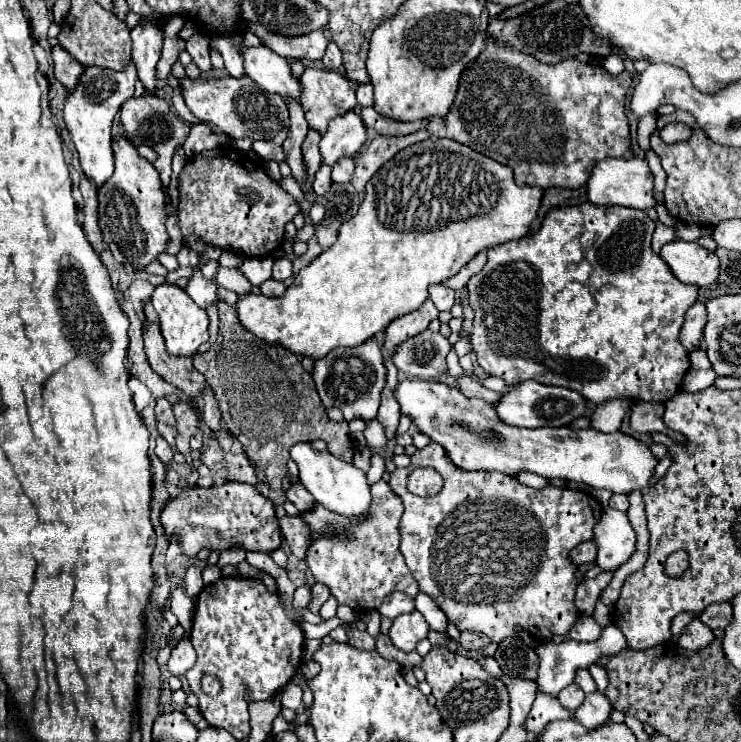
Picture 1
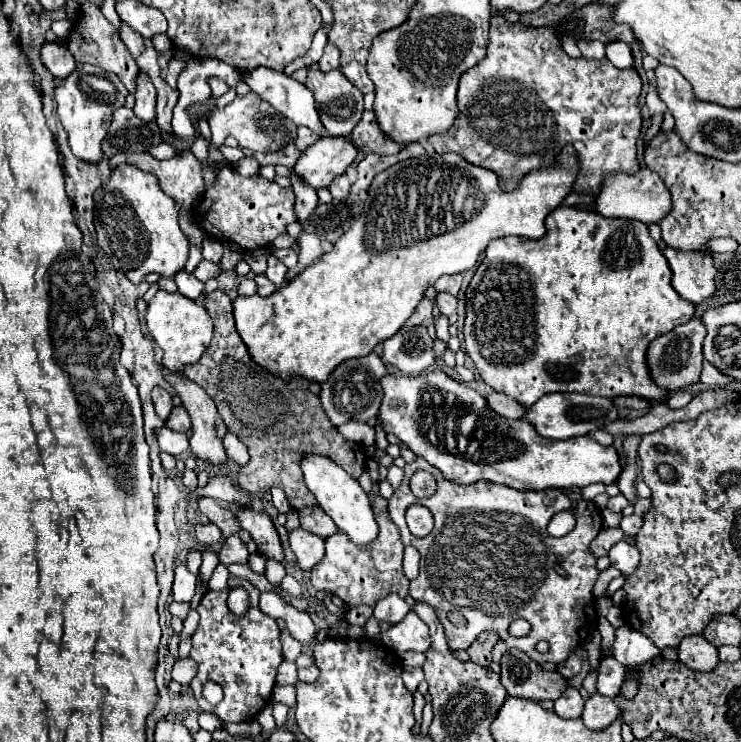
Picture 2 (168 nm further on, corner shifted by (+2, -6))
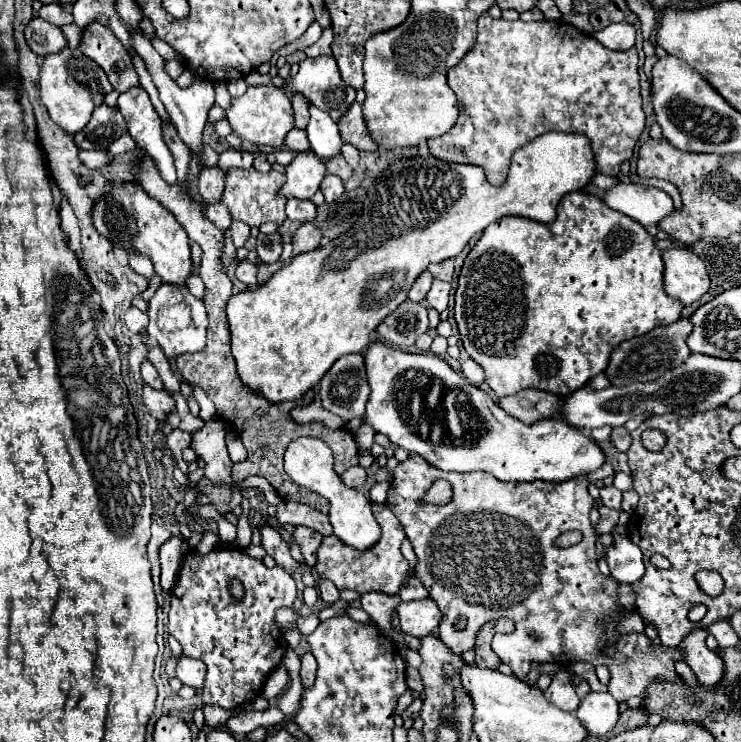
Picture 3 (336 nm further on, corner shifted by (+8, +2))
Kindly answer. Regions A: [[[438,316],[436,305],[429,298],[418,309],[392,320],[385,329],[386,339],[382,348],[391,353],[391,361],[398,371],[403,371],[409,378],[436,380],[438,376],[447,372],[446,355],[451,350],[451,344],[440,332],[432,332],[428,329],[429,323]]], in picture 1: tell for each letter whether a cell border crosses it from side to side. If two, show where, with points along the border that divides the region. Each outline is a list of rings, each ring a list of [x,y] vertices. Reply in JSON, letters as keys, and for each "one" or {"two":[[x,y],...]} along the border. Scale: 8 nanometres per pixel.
{"A":{"two":[[427,329],[425,328],[417,334],[409,336],[391,354]]}}

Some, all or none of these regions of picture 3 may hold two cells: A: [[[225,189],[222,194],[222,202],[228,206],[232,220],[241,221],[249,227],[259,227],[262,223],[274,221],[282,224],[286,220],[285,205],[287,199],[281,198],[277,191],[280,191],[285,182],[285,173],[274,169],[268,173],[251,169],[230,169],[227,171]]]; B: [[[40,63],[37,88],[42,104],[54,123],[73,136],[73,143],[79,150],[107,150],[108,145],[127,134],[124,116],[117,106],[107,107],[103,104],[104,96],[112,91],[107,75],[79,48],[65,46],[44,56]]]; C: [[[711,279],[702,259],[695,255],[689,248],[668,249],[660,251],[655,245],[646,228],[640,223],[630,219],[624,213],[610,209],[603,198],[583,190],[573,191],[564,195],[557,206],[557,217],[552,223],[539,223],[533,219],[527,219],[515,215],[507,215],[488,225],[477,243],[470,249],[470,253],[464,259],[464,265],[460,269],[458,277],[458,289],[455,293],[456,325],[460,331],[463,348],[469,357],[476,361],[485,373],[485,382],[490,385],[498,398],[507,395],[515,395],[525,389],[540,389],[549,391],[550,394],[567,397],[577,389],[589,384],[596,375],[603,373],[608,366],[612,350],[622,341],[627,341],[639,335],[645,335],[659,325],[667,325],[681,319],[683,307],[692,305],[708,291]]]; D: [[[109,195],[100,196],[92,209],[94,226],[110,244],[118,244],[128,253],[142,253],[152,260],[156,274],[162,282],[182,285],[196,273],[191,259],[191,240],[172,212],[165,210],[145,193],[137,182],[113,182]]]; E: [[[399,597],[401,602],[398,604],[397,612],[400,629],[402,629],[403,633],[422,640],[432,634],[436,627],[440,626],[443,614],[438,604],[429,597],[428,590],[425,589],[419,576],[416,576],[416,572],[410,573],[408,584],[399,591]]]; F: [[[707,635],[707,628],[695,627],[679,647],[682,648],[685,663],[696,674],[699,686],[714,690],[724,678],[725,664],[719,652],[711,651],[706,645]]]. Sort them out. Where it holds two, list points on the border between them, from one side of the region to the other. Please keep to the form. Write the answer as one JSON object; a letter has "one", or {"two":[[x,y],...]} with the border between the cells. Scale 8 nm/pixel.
{"A":"one","B":{"two":[[102,104],[99,104],[91,112],[90,118],[85,125],[72,135]]},"C":{"two":[[663,251],[661,253],[661,259],[664,264],[663,289],[668,295],[685,305]]},"D":"one","E":{"two":[[428,597],[414,600],[401,601]]},"F":"one"}

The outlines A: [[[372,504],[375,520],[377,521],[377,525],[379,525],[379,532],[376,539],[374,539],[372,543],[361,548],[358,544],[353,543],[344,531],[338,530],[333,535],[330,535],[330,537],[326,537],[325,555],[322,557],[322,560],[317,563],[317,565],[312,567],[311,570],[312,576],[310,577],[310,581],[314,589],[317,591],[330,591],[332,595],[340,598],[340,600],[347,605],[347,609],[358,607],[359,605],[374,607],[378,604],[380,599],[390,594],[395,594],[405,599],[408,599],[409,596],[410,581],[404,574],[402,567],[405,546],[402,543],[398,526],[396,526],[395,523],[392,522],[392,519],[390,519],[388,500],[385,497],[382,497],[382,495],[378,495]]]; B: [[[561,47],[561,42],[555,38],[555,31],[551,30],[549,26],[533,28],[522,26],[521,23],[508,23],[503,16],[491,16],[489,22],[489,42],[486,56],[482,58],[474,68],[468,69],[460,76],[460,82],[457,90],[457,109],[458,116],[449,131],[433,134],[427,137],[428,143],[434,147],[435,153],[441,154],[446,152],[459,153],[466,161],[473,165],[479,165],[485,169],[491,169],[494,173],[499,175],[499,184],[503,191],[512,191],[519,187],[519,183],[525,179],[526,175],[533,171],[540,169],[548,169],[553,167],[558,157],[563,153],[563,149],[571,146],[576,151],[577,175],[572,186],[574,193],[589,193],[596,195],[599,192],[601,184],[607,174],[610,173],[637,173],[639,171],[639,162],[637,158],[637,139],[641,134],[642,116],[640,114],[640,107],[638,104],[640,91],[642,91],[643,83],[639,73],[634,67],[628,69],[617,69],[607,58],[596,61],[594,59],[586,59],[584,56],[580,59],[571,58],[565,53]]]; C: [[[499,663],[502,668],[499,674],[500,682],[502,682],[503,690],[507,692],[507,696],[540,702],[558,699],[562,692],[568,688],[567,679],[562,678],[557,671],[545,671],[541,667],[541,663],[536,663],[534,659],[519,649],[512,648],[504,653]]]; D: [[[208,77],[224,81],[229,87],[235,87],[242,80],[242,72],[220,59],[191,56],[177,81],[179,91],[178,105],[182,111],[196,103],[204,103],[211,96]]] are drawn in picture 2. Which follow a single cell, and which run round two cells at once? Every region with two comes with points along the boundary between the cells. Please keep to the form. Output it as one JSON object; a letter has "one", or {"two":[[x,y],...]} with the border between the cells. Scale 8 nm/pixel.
{"A":"one","B":"one","C":"one","D":"one"}

